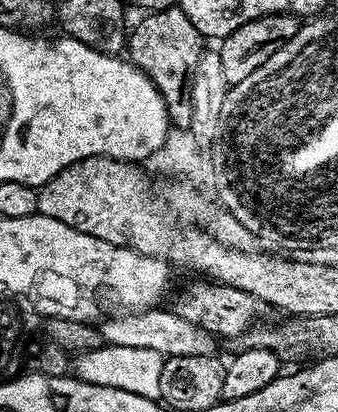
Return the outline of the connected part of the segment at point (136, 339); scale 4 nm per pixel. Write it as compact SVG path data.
M165 307L145 310L126 310L121 314L110 314L101 321L102 338L105 343L116 346L140 346L142 350L156 350L162 357L167 356L212 356L215 355L215 337L200 326L187 322L174 311Z

